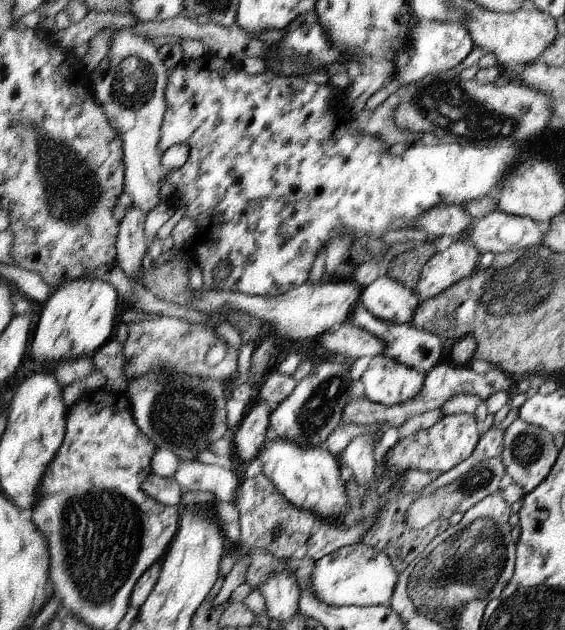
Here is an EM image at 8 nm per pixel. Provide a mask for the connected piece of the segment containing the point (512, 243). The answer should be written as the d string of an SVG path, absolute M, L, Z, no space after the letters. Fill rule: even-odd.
M494 211L489 215L472 217L465 236L479 251L498 253L530 248L543 242L545 225L530 217L519 217Z

